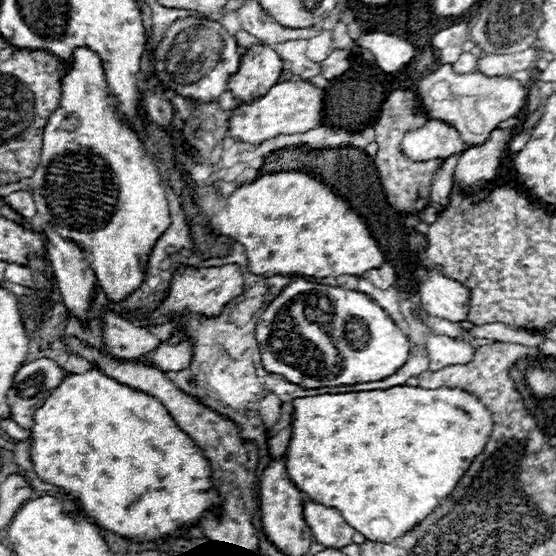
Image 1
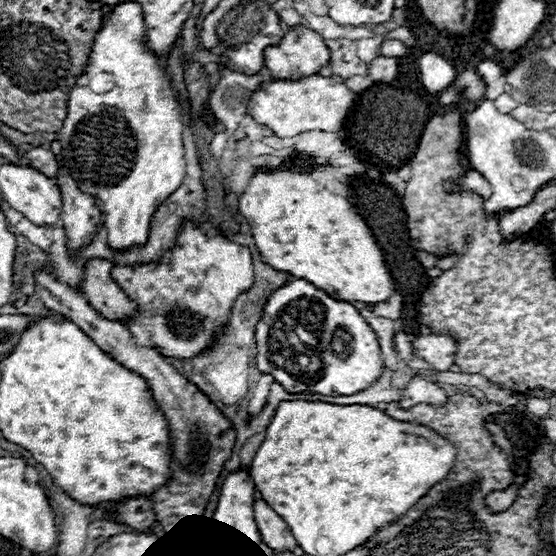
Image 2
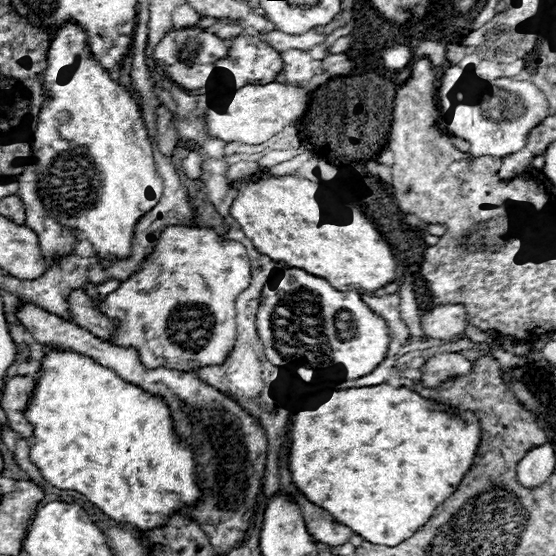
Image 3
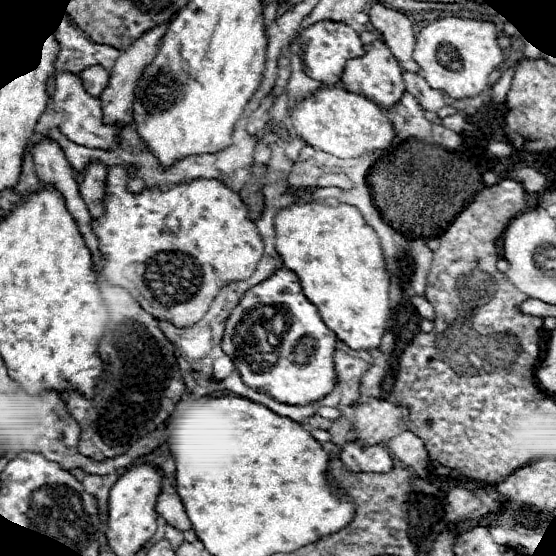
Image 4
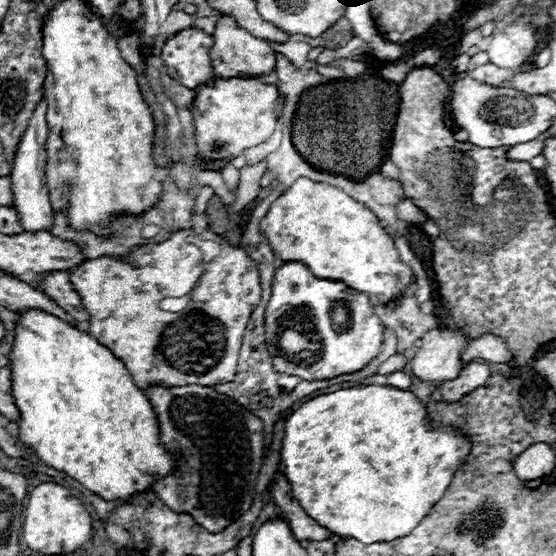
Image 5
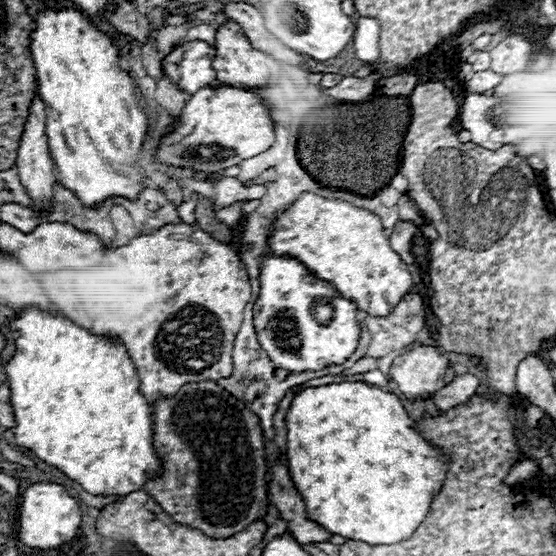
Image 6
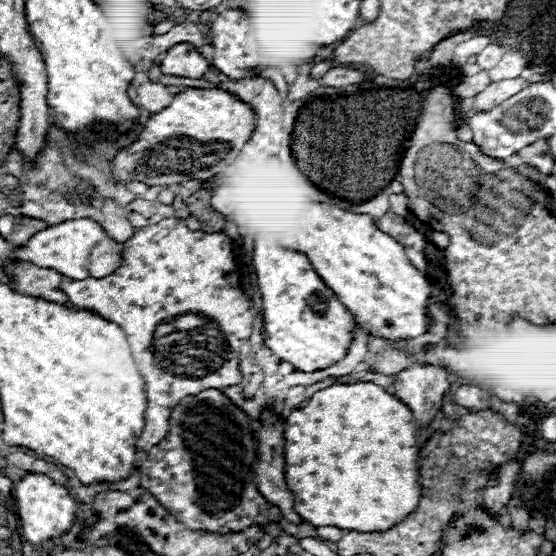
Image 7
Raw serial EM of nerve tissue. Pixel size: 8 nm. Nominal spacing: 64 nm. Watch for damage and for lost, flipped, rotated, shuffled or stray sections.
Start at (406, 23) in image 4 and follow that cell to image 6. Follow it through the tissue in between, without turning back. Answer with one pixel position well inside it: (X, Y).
(251, 20)

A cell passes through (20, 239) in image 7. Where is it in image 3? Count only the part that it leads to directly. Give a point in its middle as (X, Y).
(12, 208)

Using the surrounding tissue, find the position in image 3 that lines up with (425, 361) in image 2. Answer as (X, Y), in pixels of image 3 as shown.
(436, 324)

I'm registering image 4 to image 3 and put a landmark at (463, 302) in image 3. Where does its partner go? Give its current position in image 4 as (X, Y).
(414, 402)

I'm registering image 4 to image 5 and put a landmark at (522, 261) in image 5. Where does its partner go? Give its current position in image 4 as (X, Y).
(483, 400)

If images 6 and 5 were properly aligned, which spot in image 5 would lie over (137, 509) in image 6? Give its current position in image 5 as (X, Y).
(137, 505)

